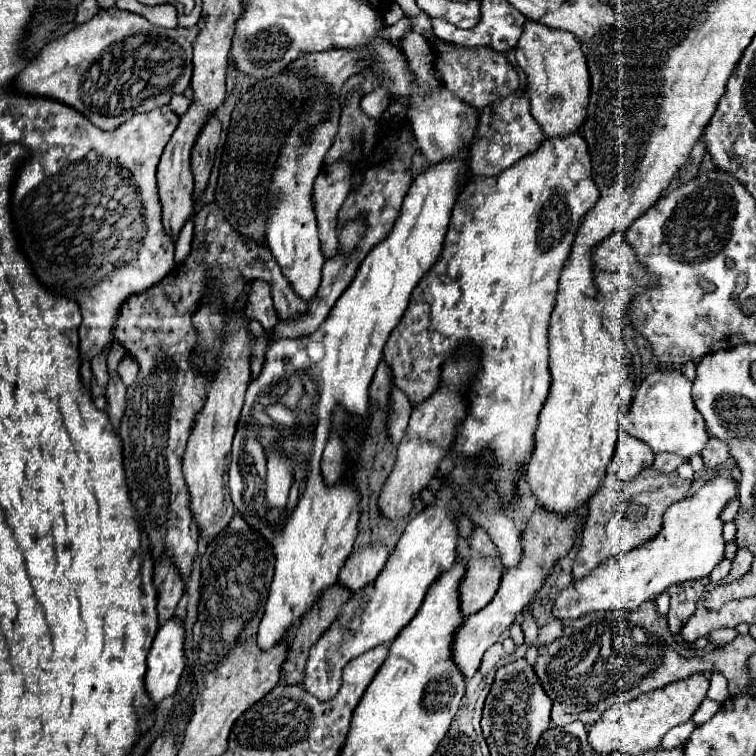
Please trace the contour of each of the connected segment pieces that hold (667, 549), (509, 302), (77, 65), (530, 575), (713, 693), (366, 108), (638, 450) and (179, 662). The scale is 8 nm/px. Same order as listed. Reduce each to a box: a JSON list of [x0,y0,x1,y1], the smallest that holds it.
[[552,476,738,620],[384,132,598,496],[16,8,200,130],[452,512,578,680],[708,674,730,704],[360,88,390,120],[614,432,654,480],[146,620,184,704]]

